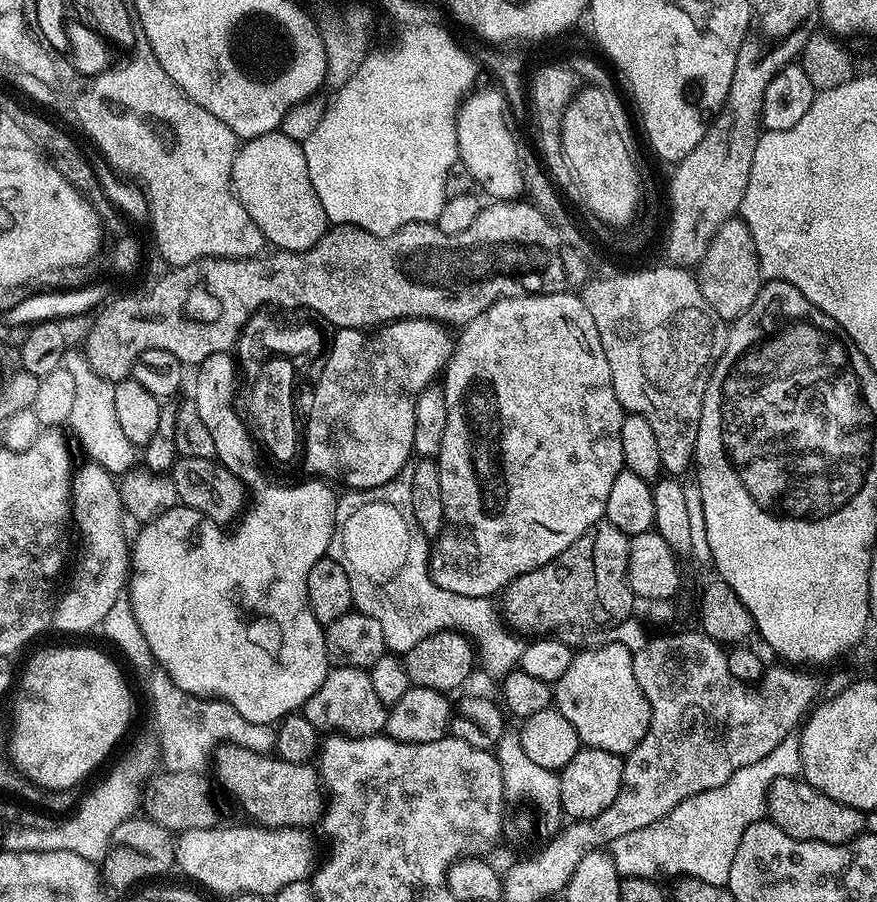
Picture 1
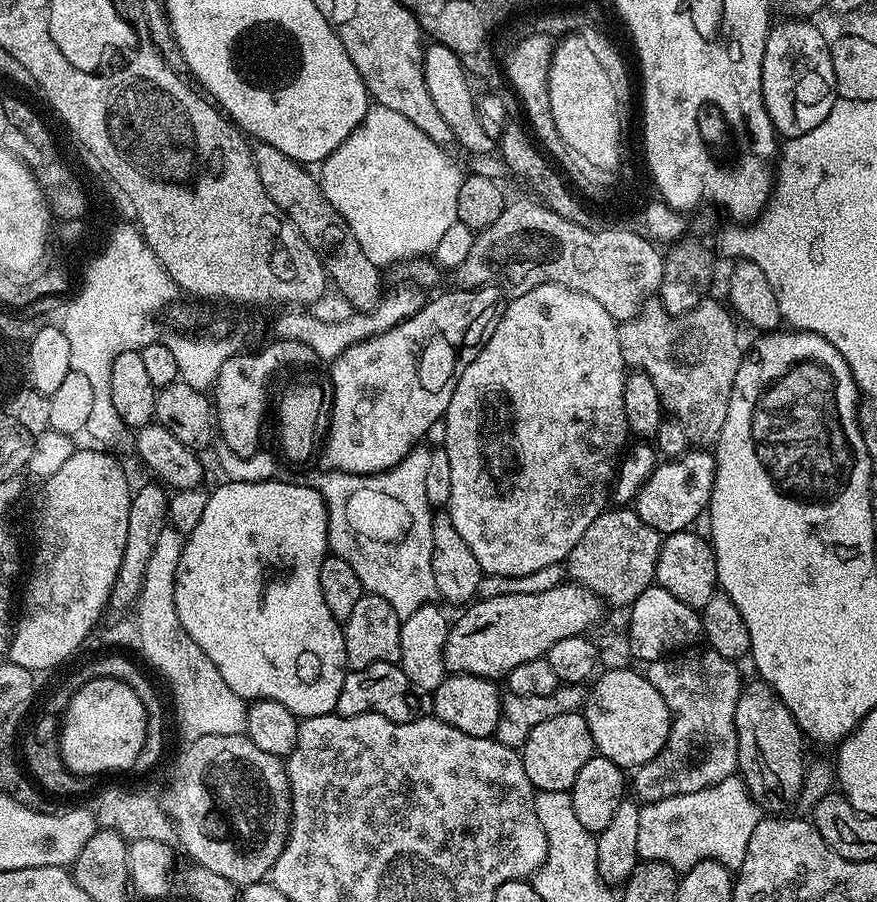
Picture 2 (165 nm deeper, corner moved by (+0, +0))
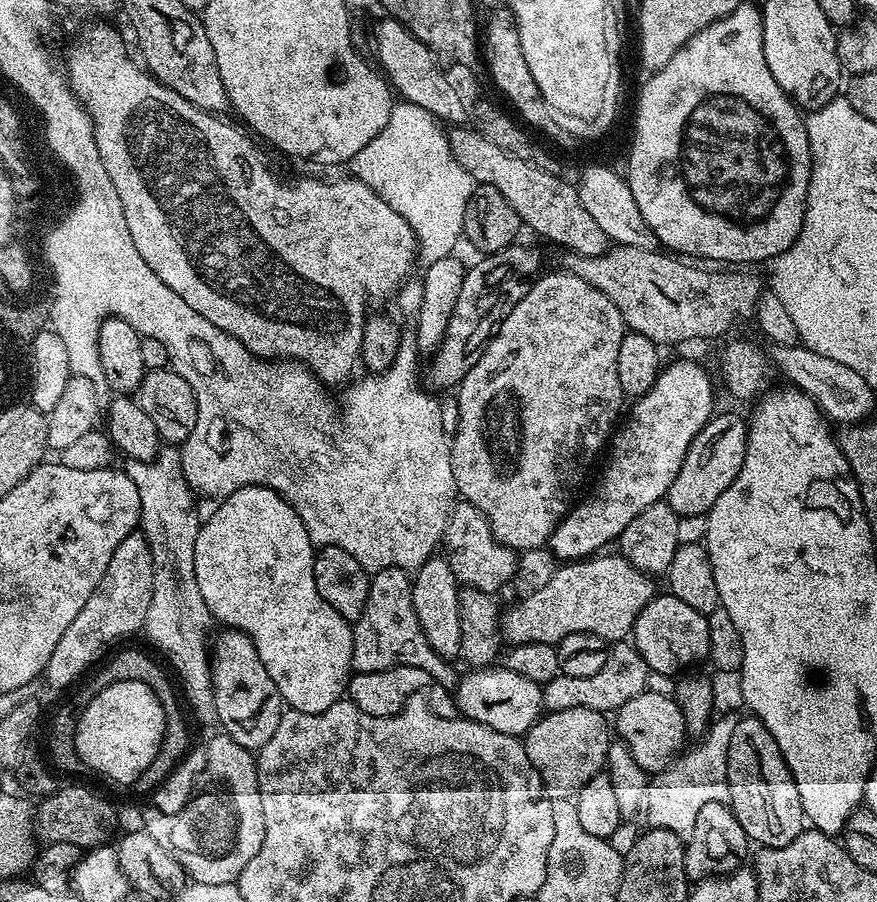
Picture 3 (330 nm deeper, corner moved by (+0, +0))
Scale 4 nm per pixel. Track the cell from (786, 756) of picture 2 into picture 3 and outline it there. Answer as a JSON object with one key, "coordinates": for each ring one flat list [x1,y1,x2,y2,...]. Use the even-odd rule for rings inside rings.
{"coordinates":[[744,714,737,719,726,754,726,778,727,803,753,845,760,848,787,846,806,830,802,798,798,798,798,786,786,766,786,758,782,758,774,734,766,730,757,716]]}

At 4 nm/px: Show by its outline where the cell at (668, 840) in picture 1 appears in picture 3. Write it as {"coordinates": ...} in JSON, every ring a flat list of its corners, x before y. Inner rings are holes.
{"coordinates":[[724,714,713,719,708,731,699,741,697,748,689,747,675,762,662,772,655,773,648,785,648,797,644,800,643,815,654,828,665,828,683,837,691,832,702,806,715,800,727,801,728,779,726,778,726,754,730,737,734,734,737,717]]}

